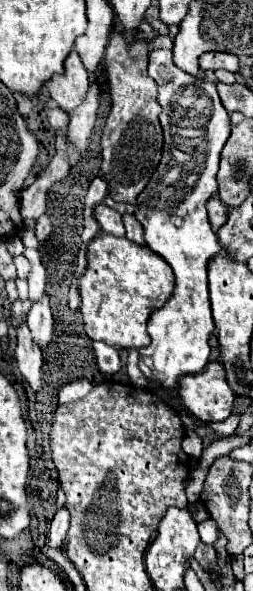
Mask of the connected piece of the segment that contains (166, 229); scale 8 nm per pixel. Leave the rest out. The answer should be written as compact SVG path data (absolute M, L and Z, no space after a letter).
M153 50L149 54L149 74L157 82L159 104L163 106L159 120L161 120L161 126L165 132L165 142L163 142L165 150L163 150L163 158L161 158L155 174L151 176L151 182L139 194L139 204L137 204L139 208L137 208L135 218L145 228L145 244L153 252L161 254L167 260L167 264L173 268L175 290L173 290L173 296L169 298L169 302L163 308L155 310L149 318L147 330L151 336L151 344L143 346L139 350L139 356L151 356L151 364L143 364L143 360L139 360L139 368L149 380L153 380L165 388L175 388L181 376L197 374L197 372L205 370L205 366L209 364L209 354L211 354L209 336L215 330L215 322L213 322L213 314L211 314L209 288L207 288L207 262L211 256L215 256L221 250L221 242L209 226L205 202L217 192L215 176L219 170L219 154L229 138L229 112L223 108L215 84L205 82L201 76L191 78L183 70L179 70L173 64L171 50Z

